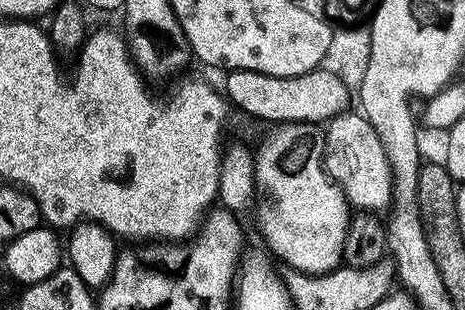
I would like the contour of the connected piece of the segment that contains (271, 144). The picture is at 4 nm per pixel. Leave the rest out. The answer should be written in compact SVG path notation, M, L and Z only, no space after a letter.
M283 123L275 126L266 135L266 140L256 147L256 154L254 155L254 169L255 169L255 183L254 190L256 192L256 206L253 208L252 214L258 218L258 231L262 234L264 242L270 246L270 251L278 259L283 259L290 267L295 267L295 272L309 275L311 277L317 277L324 275L335 270L334 267L337 263L343 262L342 250L346 244L346 234L350 228L352 220L352 204L346 195L343 193L341 187L330 178L325 166L324 166L324 139L320 134L319 128L312 123Z

